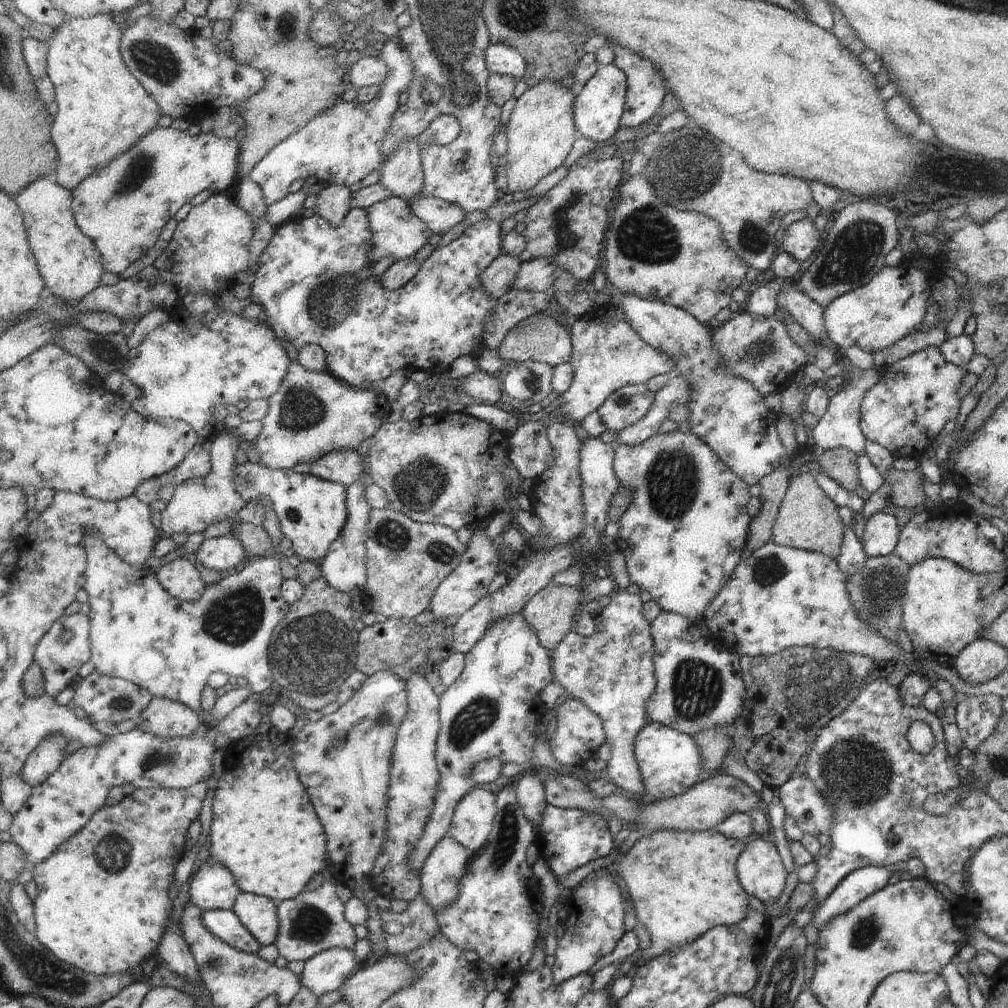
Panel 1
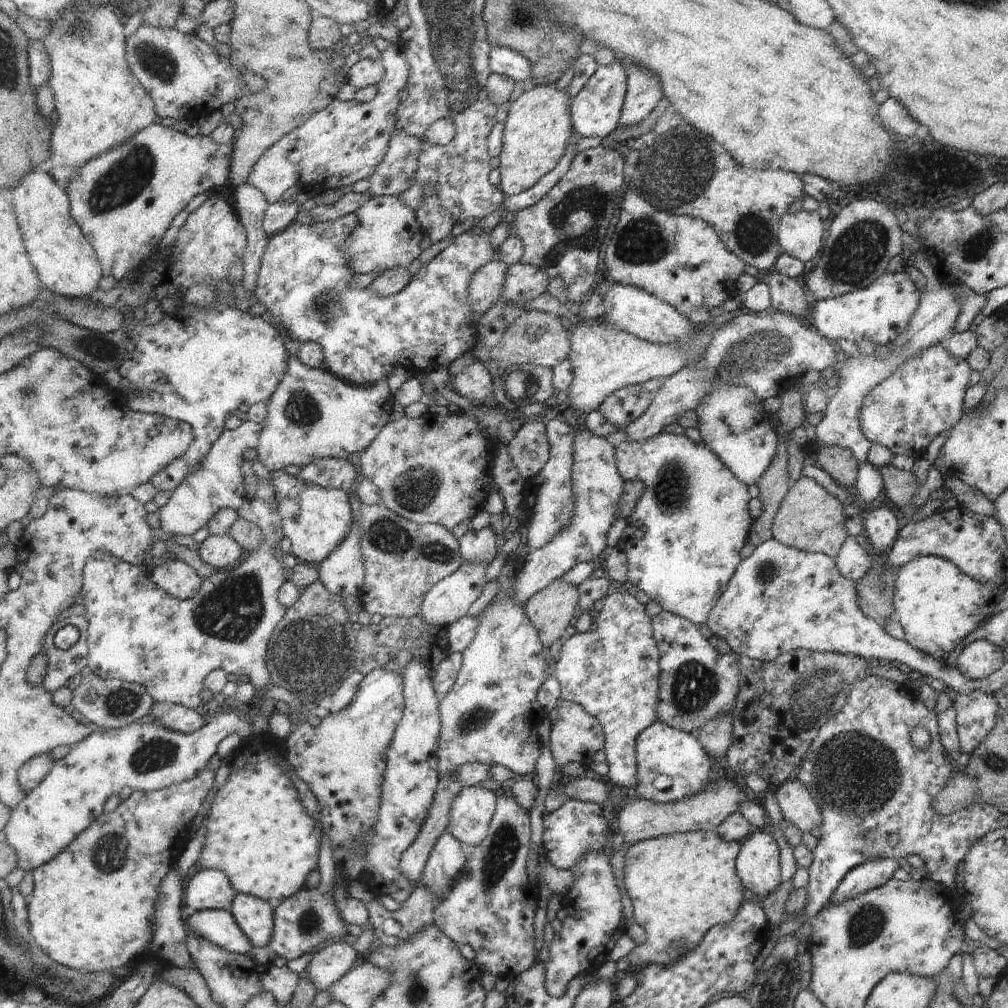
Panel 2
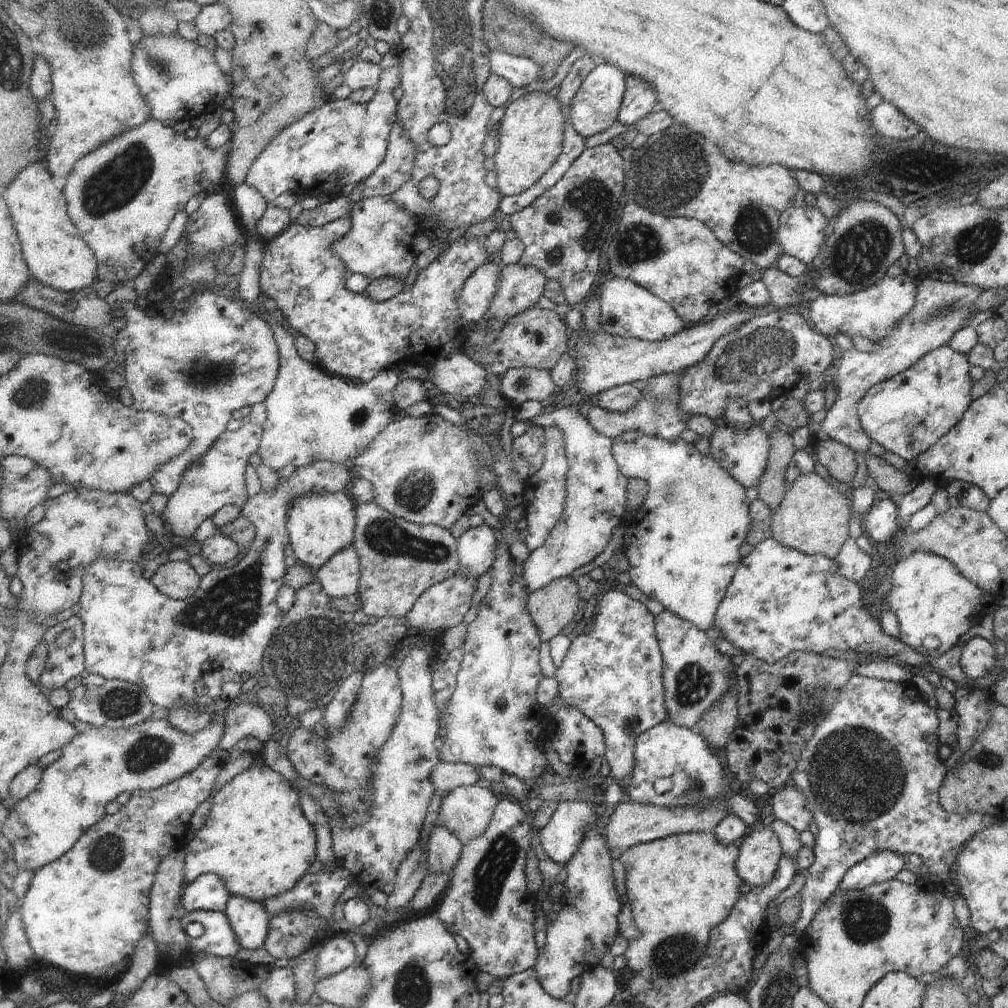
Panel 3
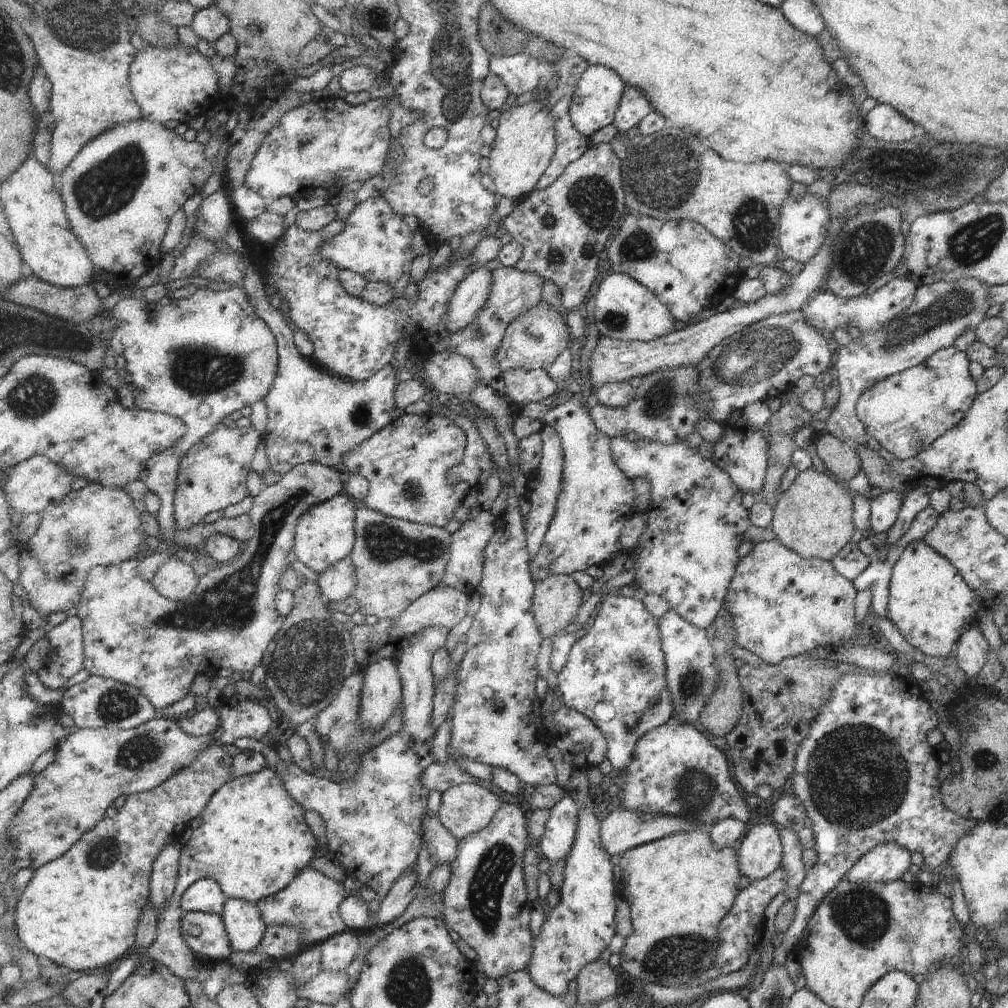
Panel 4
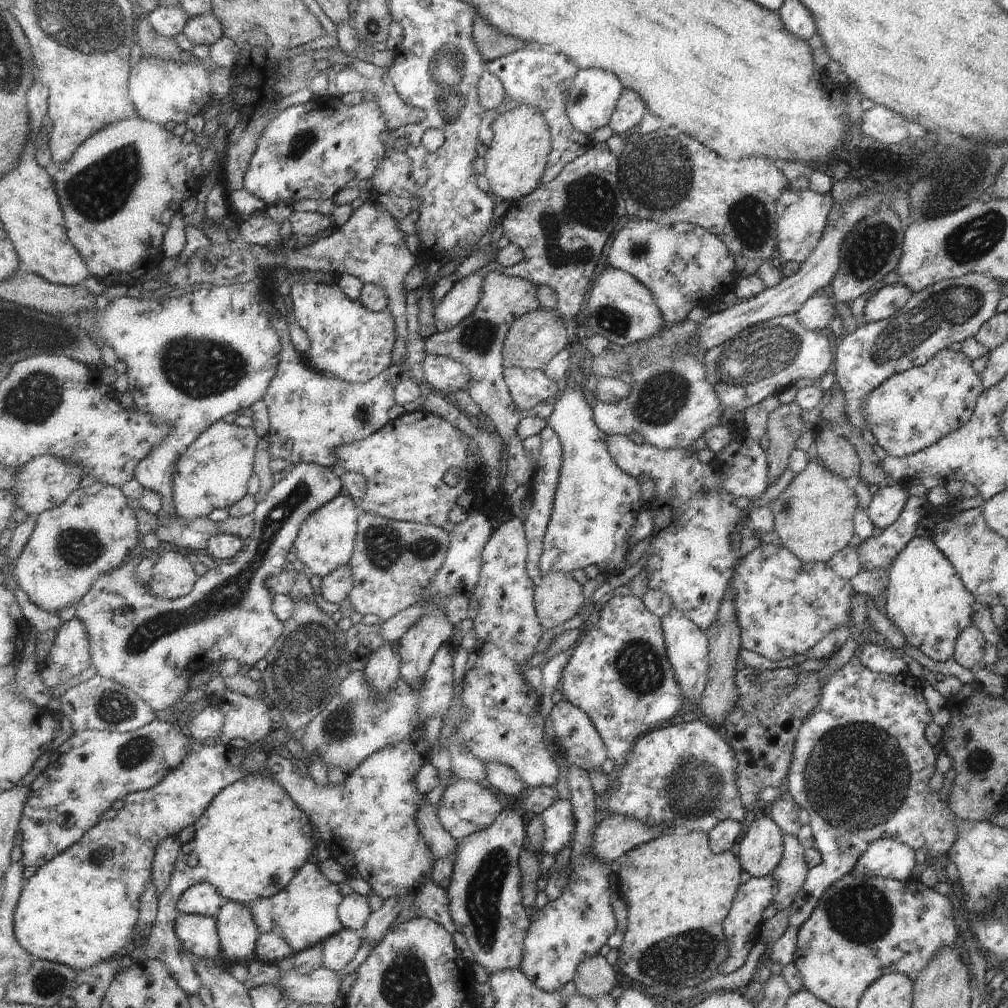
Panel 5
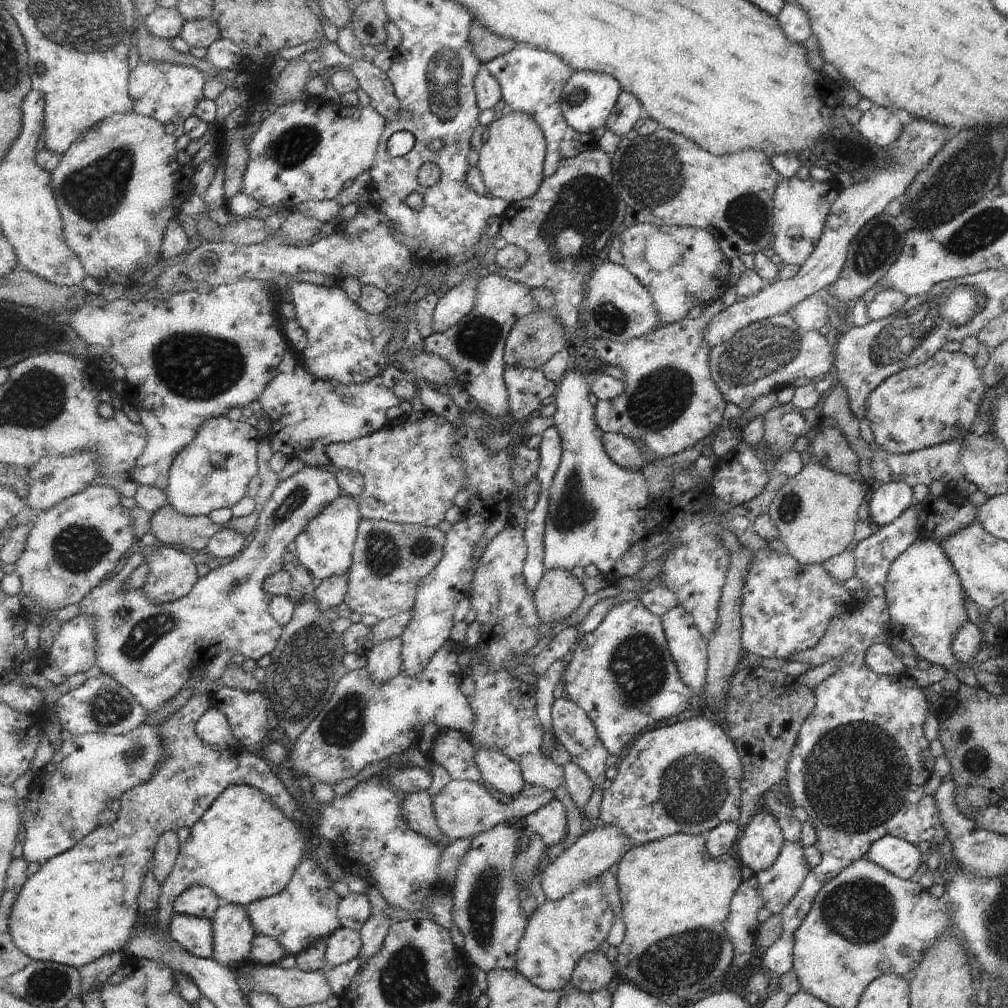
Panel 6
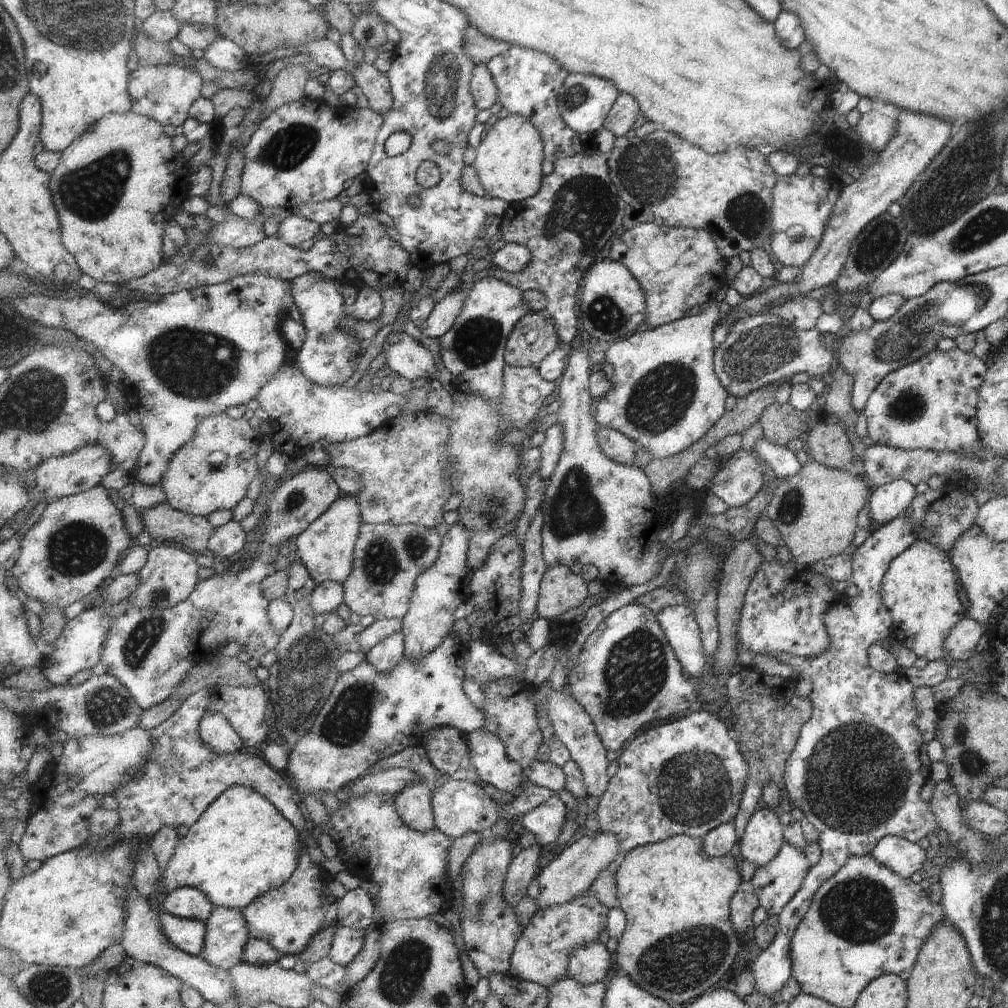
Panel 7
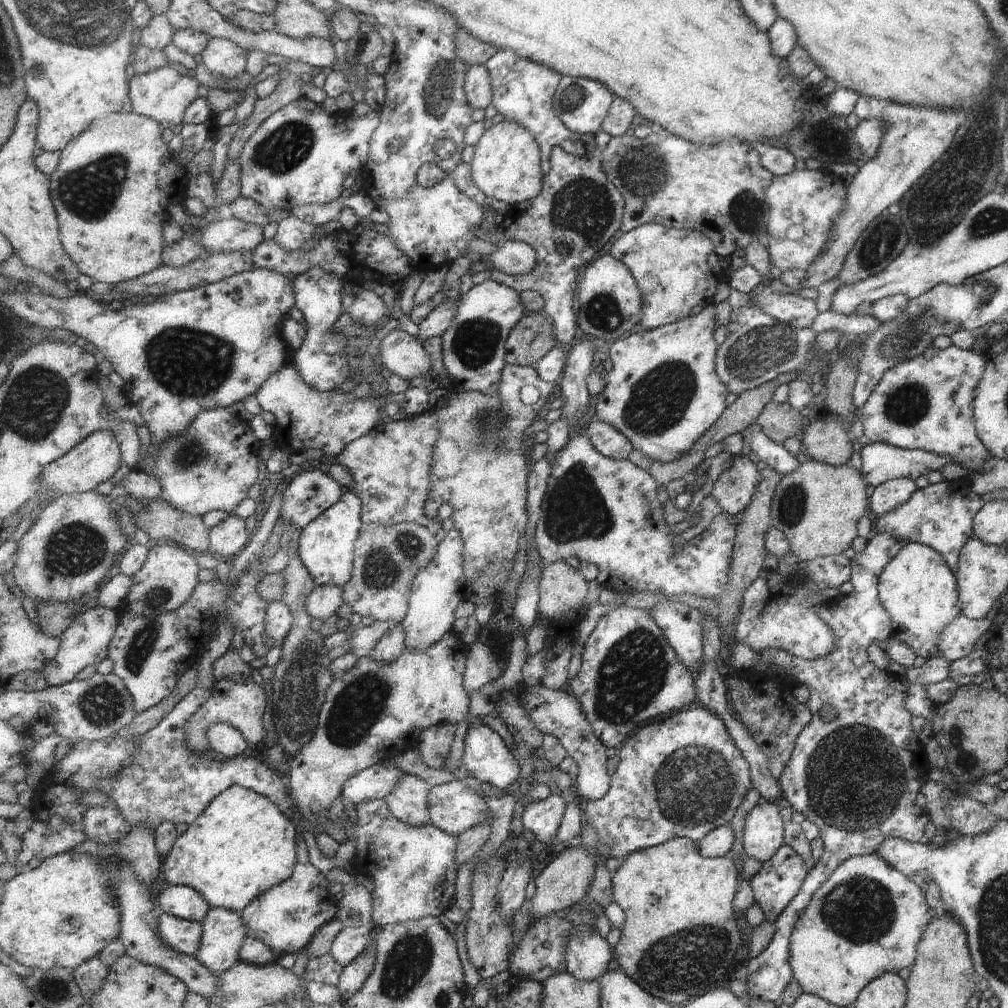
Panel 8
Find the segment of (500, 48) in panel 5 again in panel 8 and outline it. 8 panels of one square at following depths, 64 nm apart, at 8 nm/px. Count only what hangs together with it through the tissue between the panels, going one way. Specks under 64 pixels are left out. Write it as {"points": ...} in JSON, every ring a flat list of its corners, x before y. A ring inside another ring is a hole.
{"points":[[460,29,456,33,456,56,469,67,486,65,486,63,501,49,482,42,473,37,467,30]]}

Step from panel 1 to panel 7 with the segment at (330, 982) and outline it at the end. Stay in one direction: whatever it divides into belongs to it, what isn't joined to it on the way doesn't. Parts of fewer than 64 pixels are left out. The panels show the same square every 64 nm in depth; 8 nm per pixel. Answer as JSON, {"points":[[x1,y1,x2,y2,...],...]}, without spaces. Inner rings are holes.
{"points":[[339,926,328,956,336,964,347,965,357,958,361,950,364,950,365,940,365,929,353,929]]}

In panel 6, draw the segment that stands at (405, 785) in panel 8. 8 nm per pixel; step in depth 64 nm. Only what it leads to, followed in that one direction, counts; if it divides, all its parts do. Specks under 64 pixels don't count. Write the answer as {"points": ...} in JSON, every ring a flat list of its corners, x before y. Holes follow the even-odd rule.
{"points":[[427,790,407,793,401,809,404,818,408,819,408,826,419,835,437,841,444,850,451,844,451,840,444,836,438,826,433,797]]}

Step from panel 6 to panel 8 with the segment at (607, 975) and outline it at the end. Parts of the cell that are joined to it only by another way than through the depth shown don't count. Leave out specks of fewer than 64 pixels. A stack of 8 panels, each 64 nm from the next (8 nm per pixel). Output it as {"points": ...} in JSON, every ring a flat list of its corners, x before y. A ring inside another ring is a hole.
{"points":[[579,927,566,945,566,970,583,981,599,981,615,966,615,952,593,927]]}

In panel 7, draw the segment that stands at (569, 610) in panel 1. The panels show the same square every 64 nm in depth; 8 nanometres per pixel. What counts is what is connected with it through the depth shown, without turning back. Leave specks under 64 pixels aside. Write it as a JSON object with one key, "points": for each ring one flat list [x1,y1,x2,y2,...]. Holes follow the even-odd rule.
{"points":[[568,565,549,566,541,584,537,616,557,619,567,610,581,606,590,597,585,582]]}

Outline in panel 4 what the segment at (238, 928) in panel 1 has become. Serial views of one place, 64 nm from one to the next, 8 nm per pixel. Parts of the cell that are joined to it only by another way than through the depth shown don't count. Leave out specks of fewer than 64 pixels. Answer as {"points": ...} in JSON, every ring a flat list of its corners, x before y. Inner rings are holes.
{"points":[[184,912,178,917,182,926,182,934,187,944,199,956,207,956,211,960,228,960,233,954,233,946,229,942,229,934,225,930,225,922,221,914],[191,926,201,928,198,936,193,936]]}

